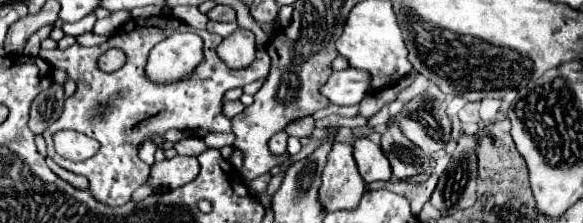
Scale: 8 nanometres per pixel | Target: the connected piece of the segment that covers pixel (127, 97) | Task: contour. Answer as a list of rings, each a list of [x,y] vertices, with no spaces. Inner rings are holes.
[[[160,17],[150,19],[130,19],[110,41],[96,45],[96,47],[84,47],[84,45],[72,45],[64,51],[40,51],[40,57],[50,63],[56,69],[64,69],[74,83],[78,85],[78,91],[74,97],[66,99],[62,117],[50,125],[42,137],[46,139],[48,157],[52,157],[60,167],[86,175],[90,179],[92,195],[106,203],[106,205],[124,205],[130,201],[132,193],[146,181],[150,167],[146,163],[140,163],[138,147],[146,139],[156,139],[158,145],[164,141],[162,135],[168,129],[180,129],[180,131],[232,131],[230,117],[222,113],[222,99],[224,93],[232,87],[244,87],[260,77],[268,75],[270,69],[270,57],[266,51],[258,51],[256,59],[246,69],[230,69],[218,55],[216,47],[220,45],[220,37],[214,33],[208,33],[206,29],[198,29],[196,33],[204,39],[204,63],[196,69],[192,79],[180,81],[178,85],[170,87],[158,87],[144,77],[144,65],[148,59],[150,49],[160,43],[164,37],[168,37],[172,29],[162,29]],[[118,47],[126,53],[126,63],[122,69],[114,73],[104,73],[98,69],[98,57],[110,49]],[[124,79],[124,85],[122,85]],[[62,129],[74,129],[80,133],[86,133],[88,137],[100,139],[100,149],[94,157],[86,159],[84,163],[74,163],[64,157],[60,157],[54,151],[52,135]]]

